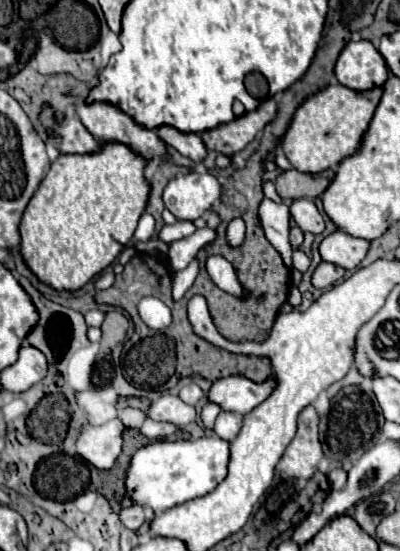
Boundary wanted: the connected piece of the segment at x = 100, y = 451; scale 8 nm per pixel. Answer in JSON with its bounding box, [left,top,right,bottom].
[75,418,125,470]

